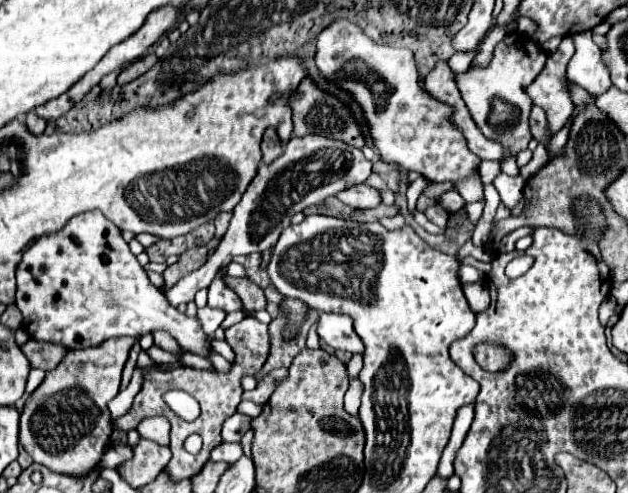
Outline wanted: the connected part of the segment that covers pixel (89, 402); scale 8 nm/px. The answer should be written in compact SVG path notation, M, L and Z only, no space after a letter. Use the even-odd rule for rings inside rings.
M120 336L120 338L104 340L102 344L98 344L98 348L70 350L66 352L62 364L58 364L54 372L46 374L38 390L34 390L26 400L20 416L20 444L32 456L34 462L46 466L52 472L60 472L66 476L82 476L98 464L108 444L108 438L112 434L112 418L110 418L108 402L118 394L124 362L128 358L130 348L139 340L140 337Z

